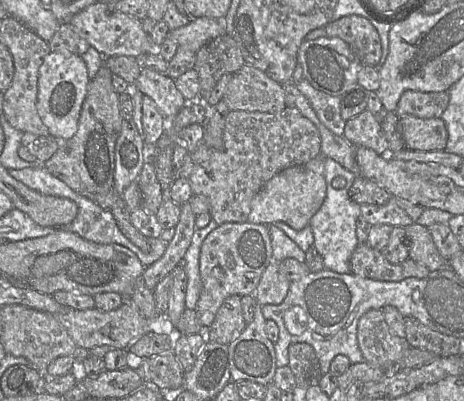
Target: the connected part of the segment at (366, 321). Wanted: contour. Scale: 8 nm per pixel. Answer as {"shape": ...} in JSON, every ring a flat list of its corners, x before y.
{"shape":[[371,309,361,316,357,340,365,361,385,371,412,348,406,338,391,332,382,309]]}

